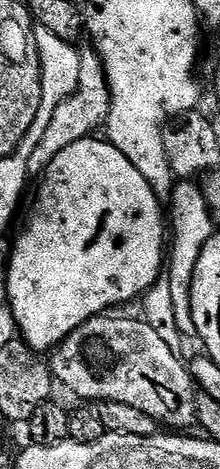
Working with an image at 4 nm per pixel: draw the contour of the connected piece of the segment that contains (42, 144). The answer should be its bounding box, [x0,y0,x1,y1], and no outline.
[28,49,112,176]

